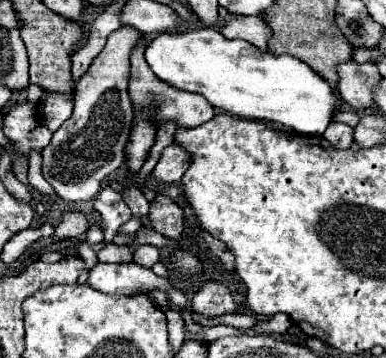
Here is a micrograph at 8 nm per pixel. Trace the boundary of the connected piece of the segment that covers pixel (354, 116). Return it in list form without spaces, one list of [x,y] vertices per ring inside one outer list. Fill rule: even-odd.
[[[337,111],[333,116],[333,121],[344,122],[354,128],[359,123],[361,118],[362,116],[356,112]]]

